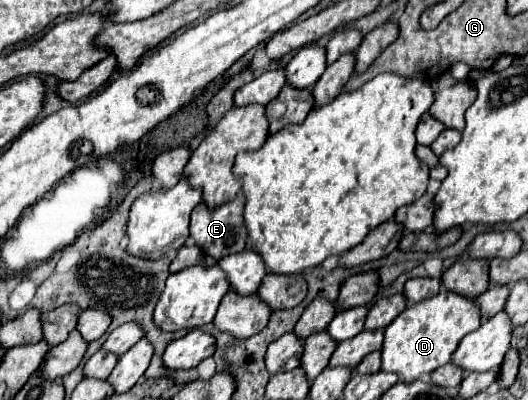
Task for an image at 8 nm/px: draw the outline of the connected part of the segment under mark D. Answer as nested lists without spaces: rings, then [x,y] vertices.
[[[441,289],[435,297],[409,305],[399,317],[385,327],[385,341],[381,349],[381,369],[397,373],[401,381],[411,383],[415,379],[429,377],[437,367],[451,361],[459,341],[481,325],[481,313],[477,299],[457,295],[453,291]]]

